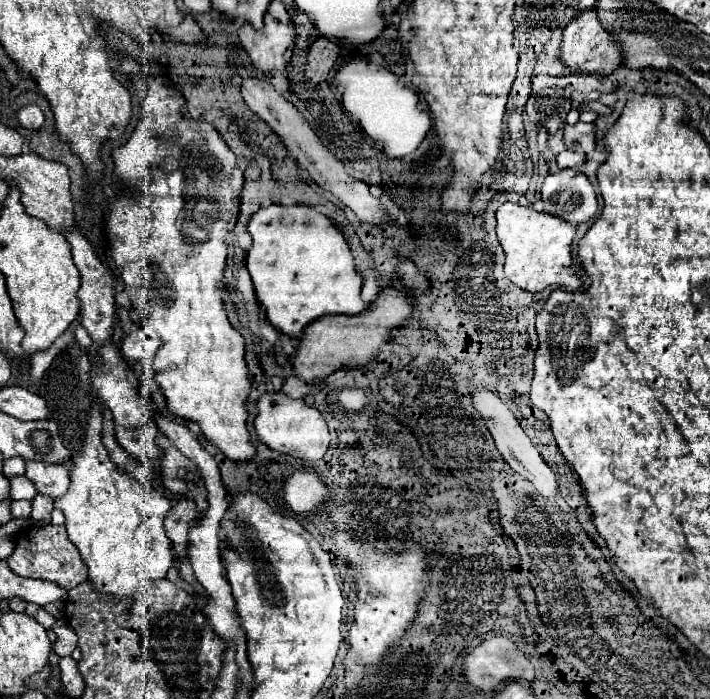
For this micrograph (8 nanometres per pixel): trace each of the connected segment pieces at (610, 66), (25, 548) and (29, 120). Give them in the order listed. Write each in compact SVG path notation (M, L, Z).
M592 8L588 12L578 14L566 28L564 28L564 42L562 42L562 64L570 72L582 74L610 74L618 68L624 60L622 48L616 38L600 24L598 12Z
M46 524L40 528L28 528L26 534L14 536L16 548L8 558L10 570L24 578L40 578L50 580L64 590L72 590L74 586L86 582L86 566L82 564L82 558L78 554L78 548L68 540L64 526Z
M36 104L24 106L22 110L16 112L16 116L18 116L20 126L30 128L30 130L38 130L44 124L44 114L42 114L42 110Z

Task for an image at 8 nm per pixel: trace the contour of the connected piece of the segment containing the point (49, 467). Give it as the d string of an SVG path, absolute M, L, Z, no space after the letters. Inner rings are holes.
M28 462L26 478L34 482L40 494L48 494L52 498L64 496L70 484L68 470L64 464L46 464L46 462Z

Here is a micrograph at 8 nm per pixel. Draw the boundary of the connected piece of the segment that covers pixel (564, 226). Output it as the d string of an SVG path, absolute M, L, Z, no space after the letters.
M504 202L496 210L496 220L500 244L506 252L504 270L512 284L528 292L542 292L548 286L564 286L570 290L578 290L584 284L584 280L574 268L570 250L570 244L576 236L574 224L546 212L536 212L528 206L520 206L516 202Z

